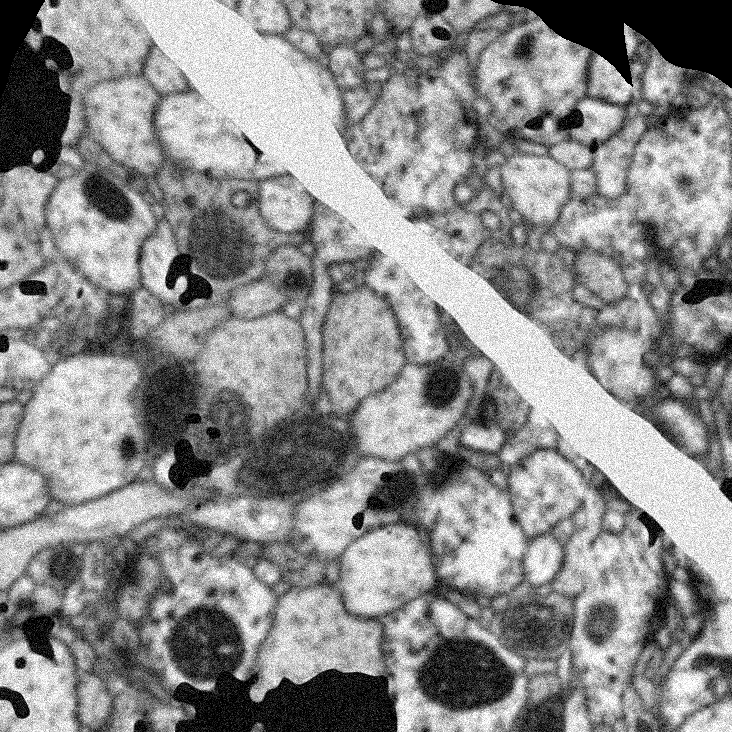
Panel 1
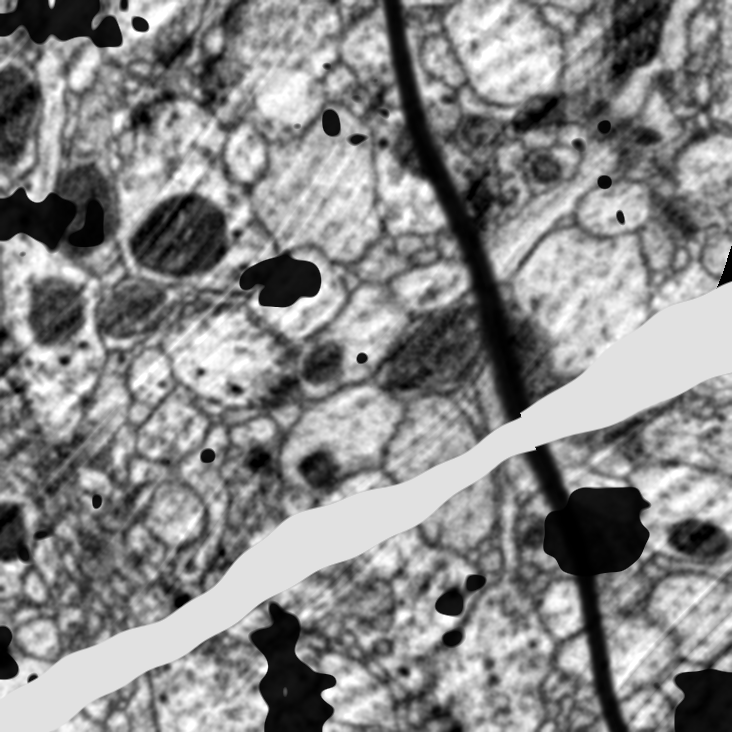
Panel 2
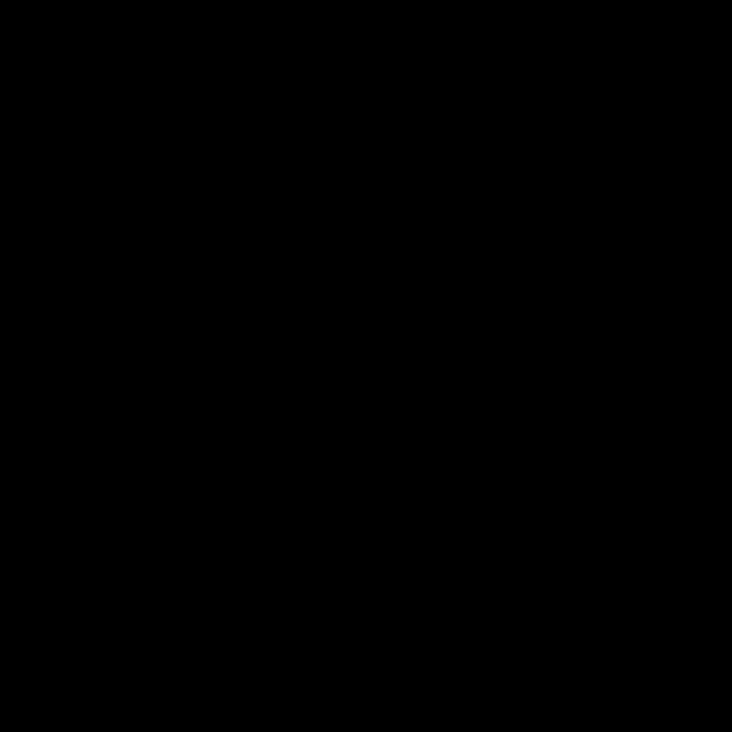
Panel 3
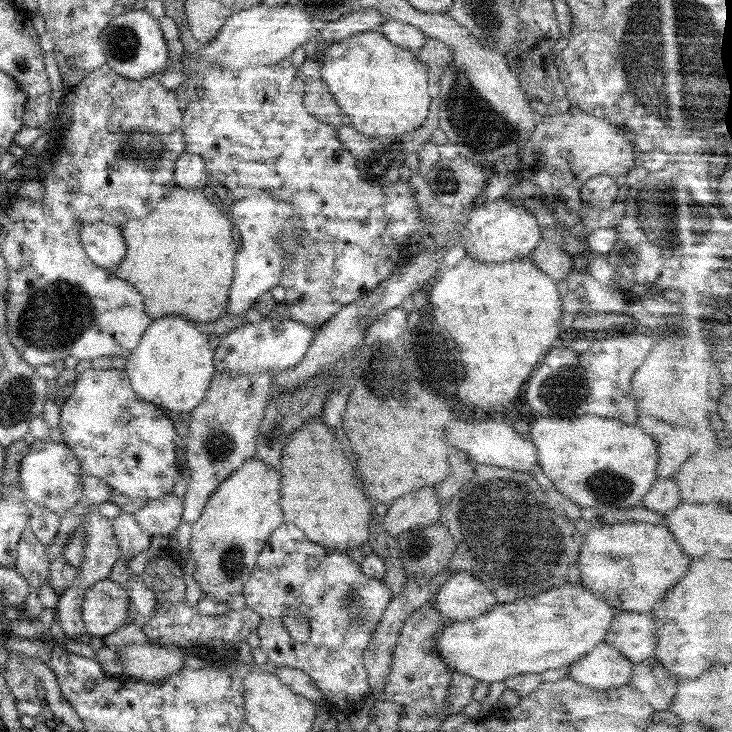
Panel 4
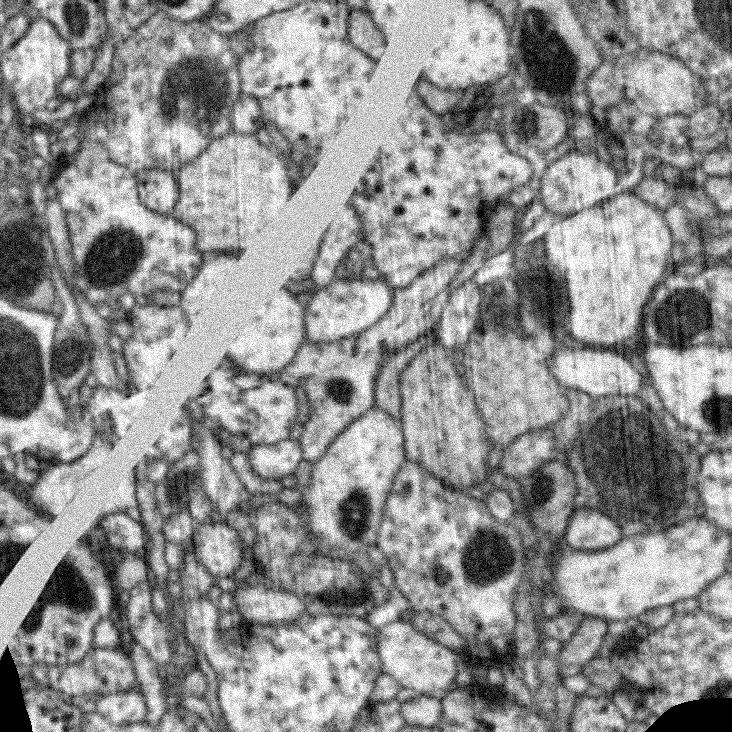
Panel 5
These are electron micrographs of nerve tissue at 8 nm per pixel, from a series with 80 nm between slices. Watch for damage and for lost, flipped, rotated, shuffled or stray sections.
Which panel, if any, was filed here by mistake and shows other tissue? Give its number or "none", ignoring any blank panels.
none

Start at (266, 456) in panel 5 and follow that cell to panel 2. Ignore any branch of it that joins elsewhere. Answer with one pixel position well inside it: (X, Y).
(252, 436)

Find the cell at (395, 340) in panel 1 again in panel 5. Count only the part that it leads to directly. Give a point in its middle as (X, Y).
(444, 430)

